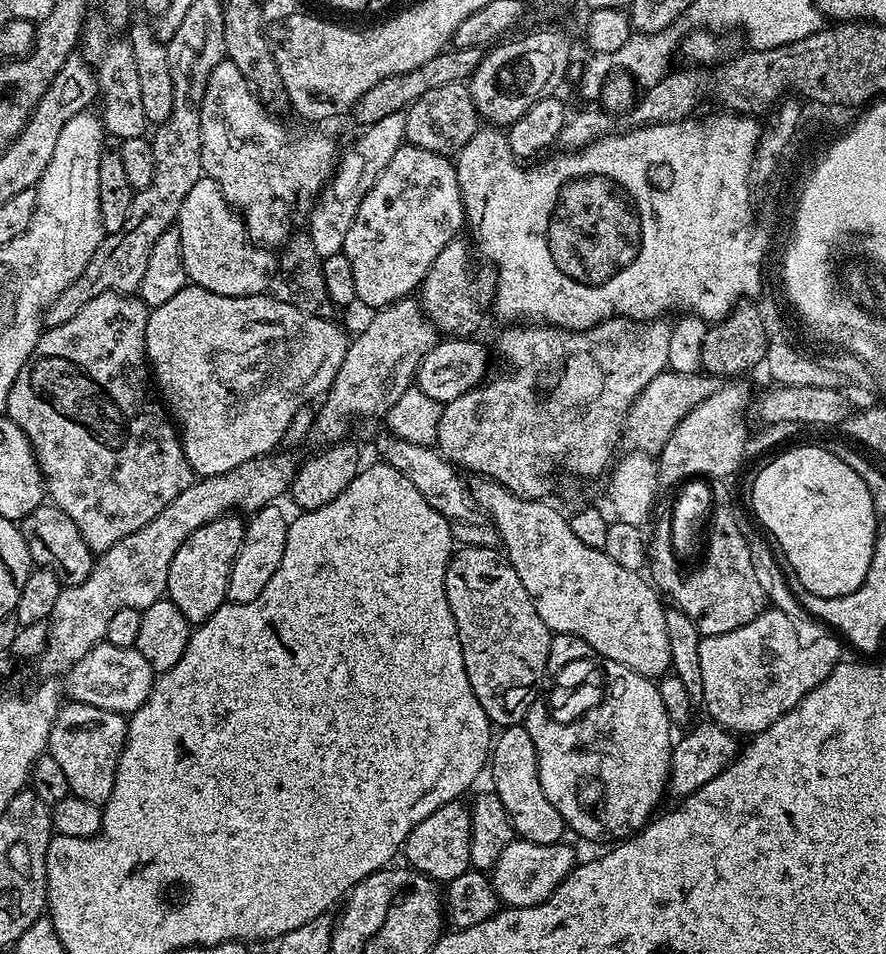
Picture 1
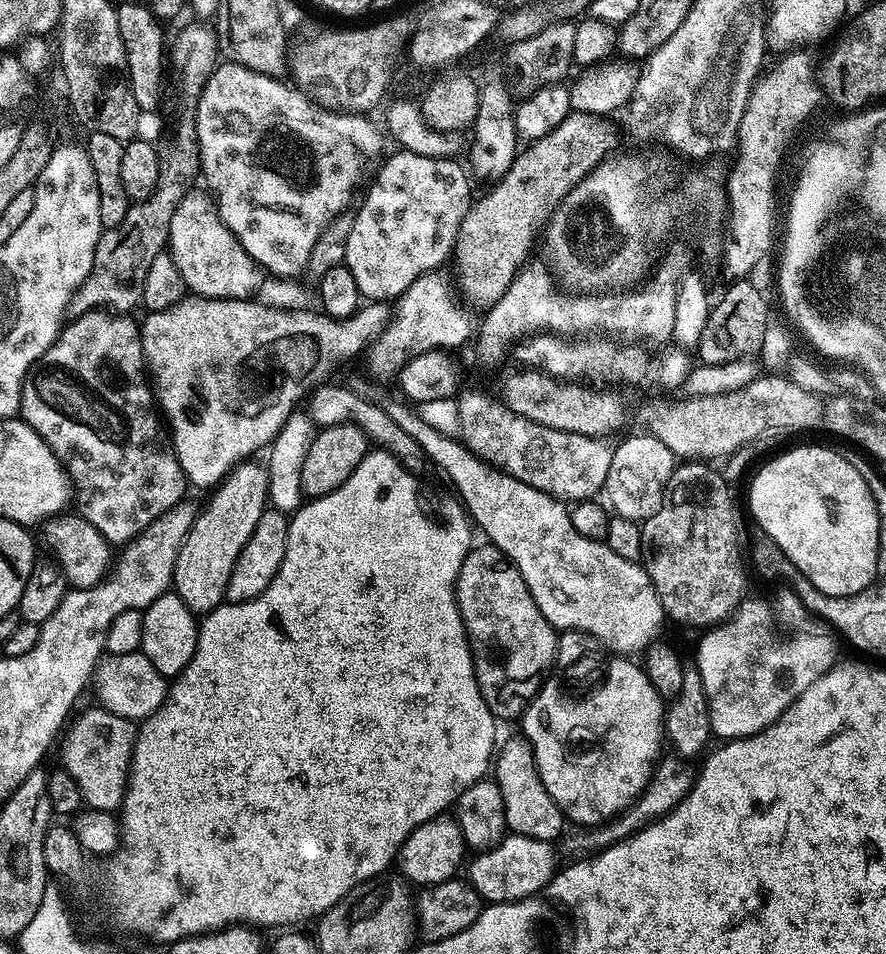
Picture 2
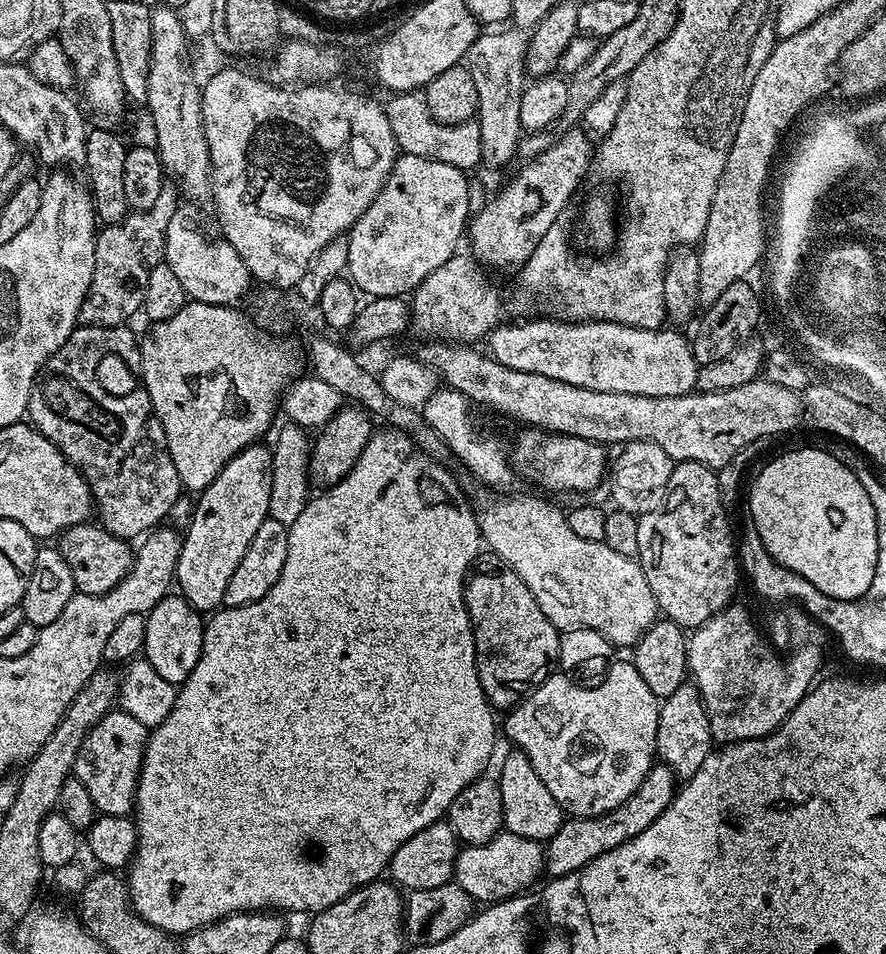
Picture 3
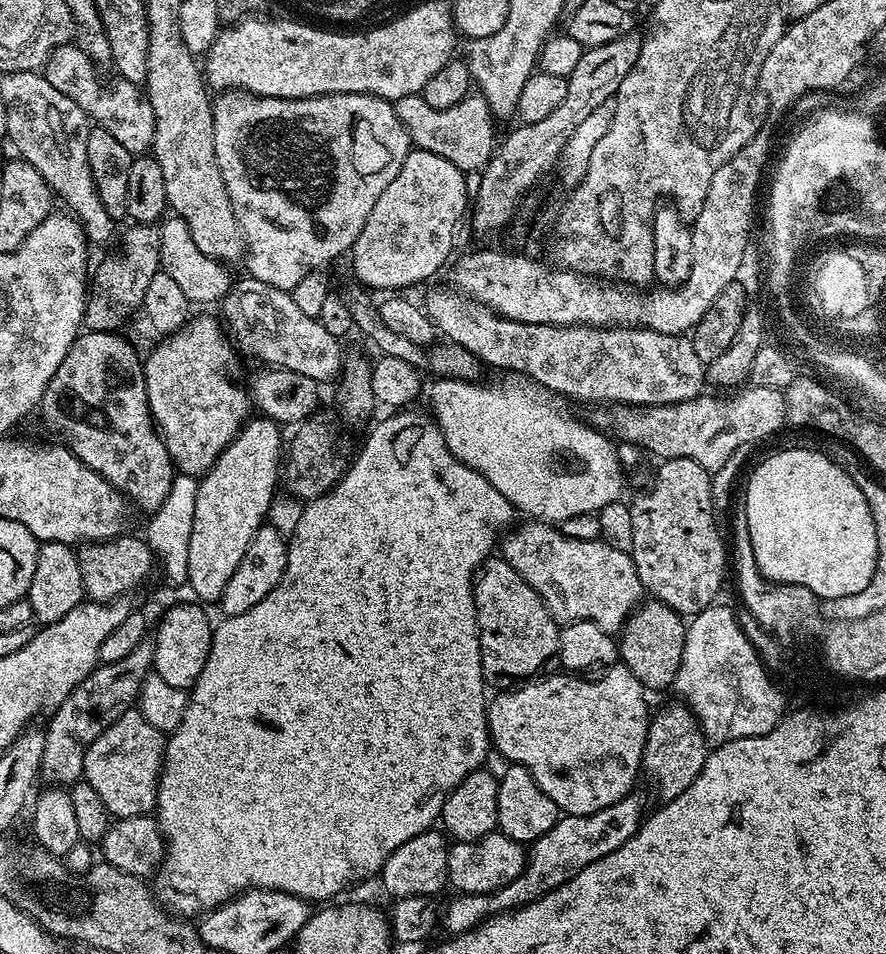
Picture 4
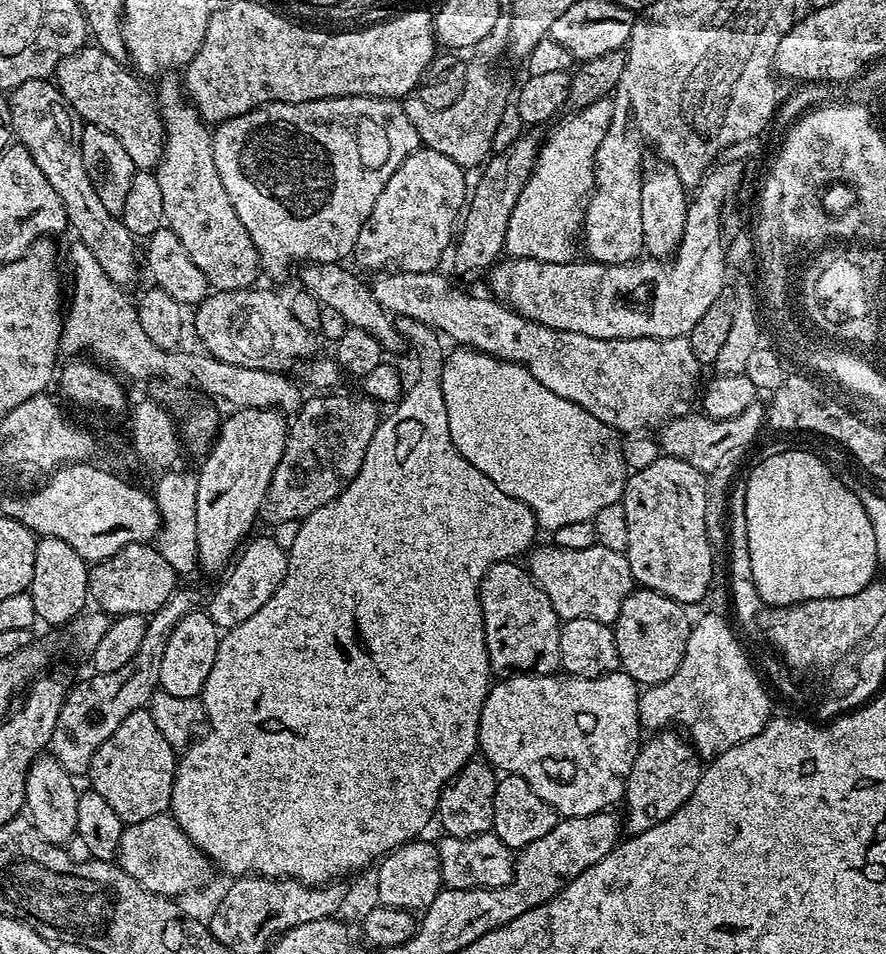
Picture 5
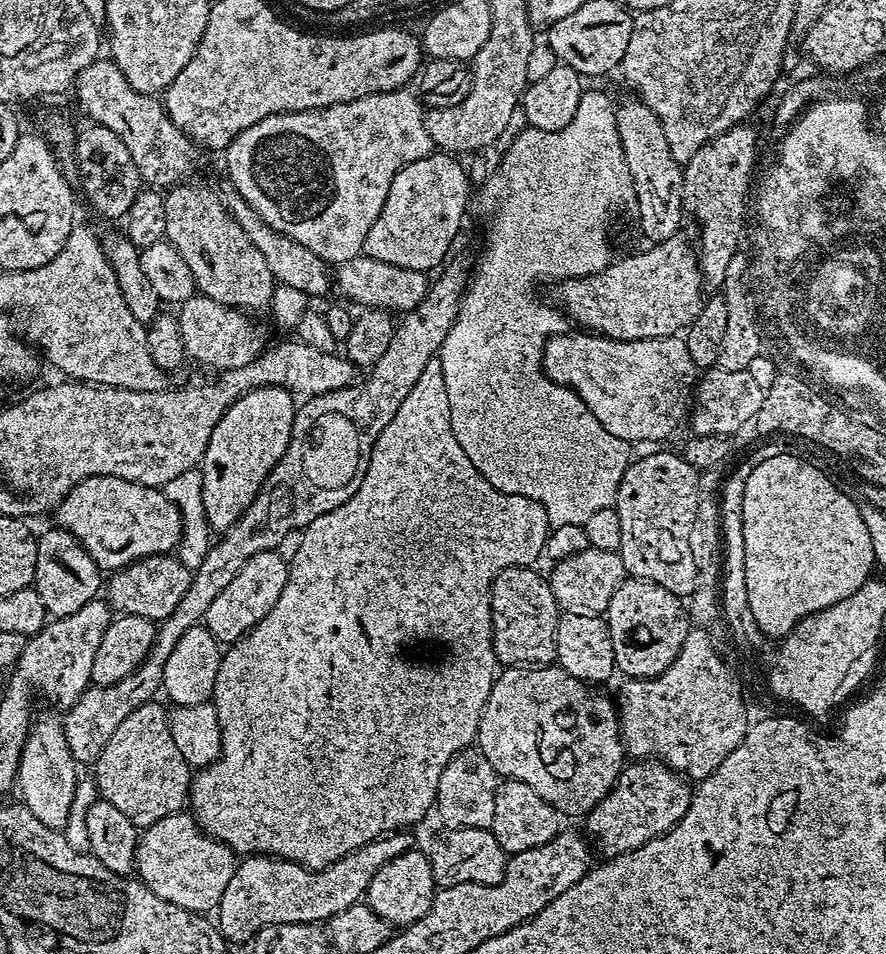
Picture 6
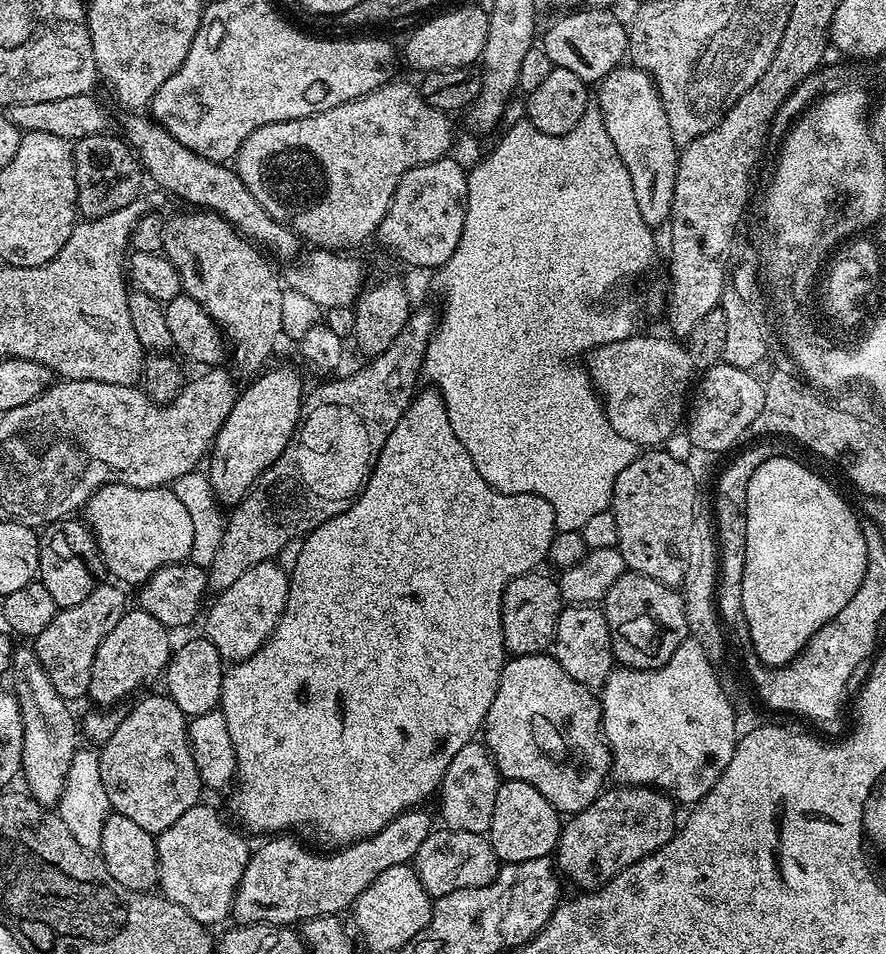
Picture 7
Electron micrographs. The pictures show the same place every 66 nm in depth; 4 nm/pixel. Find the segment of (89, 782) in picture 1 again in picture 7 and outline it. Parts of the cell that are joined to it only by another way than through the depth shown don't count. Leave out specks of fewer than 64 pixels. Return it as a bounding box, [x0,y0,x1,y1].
[99,694,202,834]

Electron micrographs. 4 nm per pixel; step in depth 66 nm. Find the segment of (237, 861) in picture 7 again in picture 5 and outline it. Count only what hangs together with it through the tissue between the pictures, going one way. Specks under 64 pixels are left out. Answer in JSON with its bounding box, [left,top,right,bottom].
[116,812,214,898]

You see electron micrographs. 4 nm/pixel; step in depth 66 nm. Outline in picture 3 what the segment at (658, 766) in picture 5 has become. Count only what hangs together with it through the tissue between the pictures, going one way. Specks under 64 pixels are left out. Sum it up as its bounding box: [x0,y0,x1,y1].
[656,682,714,777]

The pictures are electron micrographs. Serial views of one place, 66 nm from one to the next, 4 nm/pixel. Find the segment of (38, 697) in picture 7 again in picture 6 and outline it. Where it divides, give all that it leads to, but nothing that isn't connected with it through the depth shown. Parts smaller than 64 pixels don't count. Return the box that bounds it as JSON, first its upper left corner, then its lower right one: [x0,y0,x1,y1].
[16,715,74,830]

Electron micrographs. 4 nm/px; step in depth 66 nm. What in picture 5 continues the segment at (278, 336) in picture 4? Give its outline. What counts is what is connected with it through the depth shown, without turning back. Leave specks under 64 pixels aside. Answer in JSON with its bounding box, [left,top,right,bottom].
[195,286,318,372]

